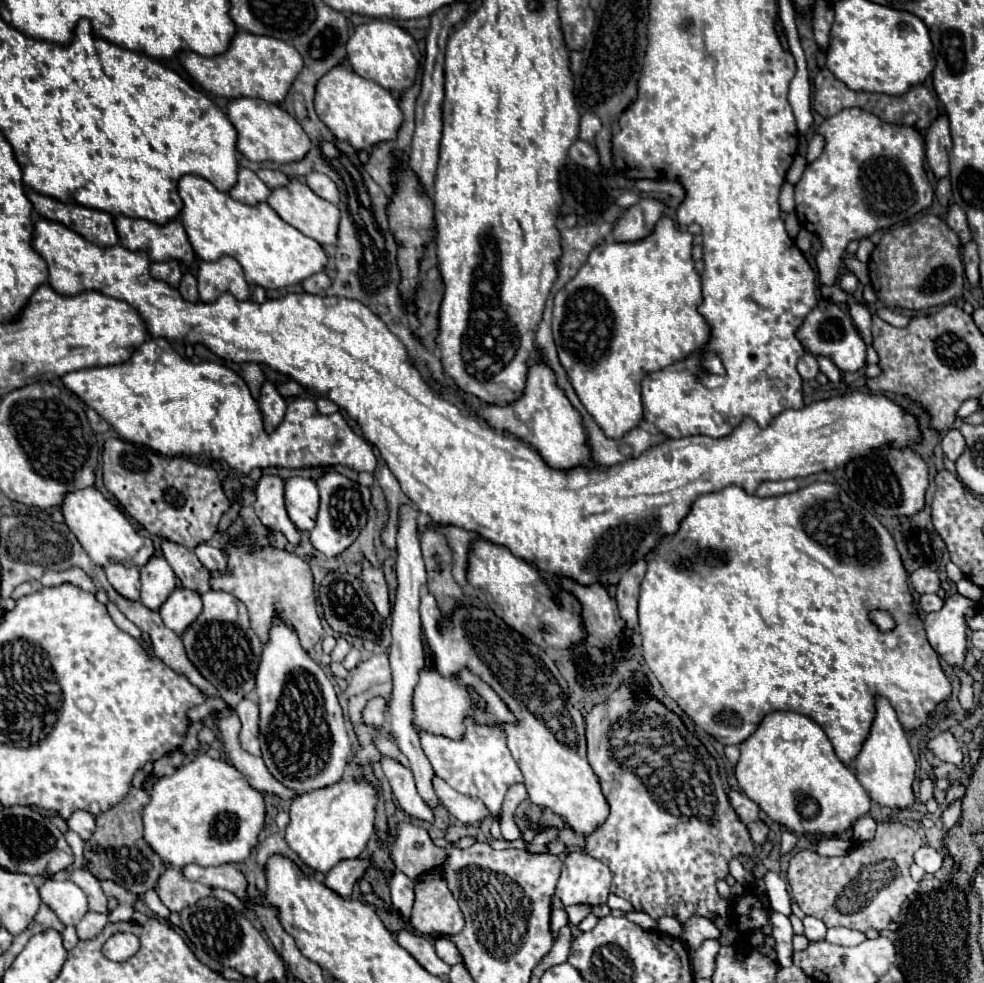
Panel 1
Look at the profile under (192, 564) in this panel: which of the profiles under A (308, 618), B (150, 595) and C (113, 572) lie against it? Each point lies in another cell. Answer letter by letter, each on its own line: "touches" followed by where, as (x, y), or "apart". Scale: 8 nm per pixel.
A: touches (208, 580)
B: touches (170, 566)
C: apart

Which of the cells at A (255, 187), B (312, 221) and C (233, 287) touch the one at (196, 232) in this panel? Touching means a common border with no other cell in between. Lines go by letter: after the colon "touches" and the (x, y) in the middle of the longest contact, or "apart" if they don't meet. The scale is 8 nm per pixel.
A: touches (244, 202)
B: touches (294, 226)
C: touches (235, 259)

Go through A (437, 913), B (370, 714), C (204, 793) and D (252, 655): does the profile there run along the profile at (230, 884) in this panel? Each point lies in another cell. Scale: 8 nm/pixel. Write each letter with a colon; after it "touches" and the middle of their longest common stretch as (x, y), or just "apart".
A: apart
B: apart
C: touches (207, 866)
D: apart

